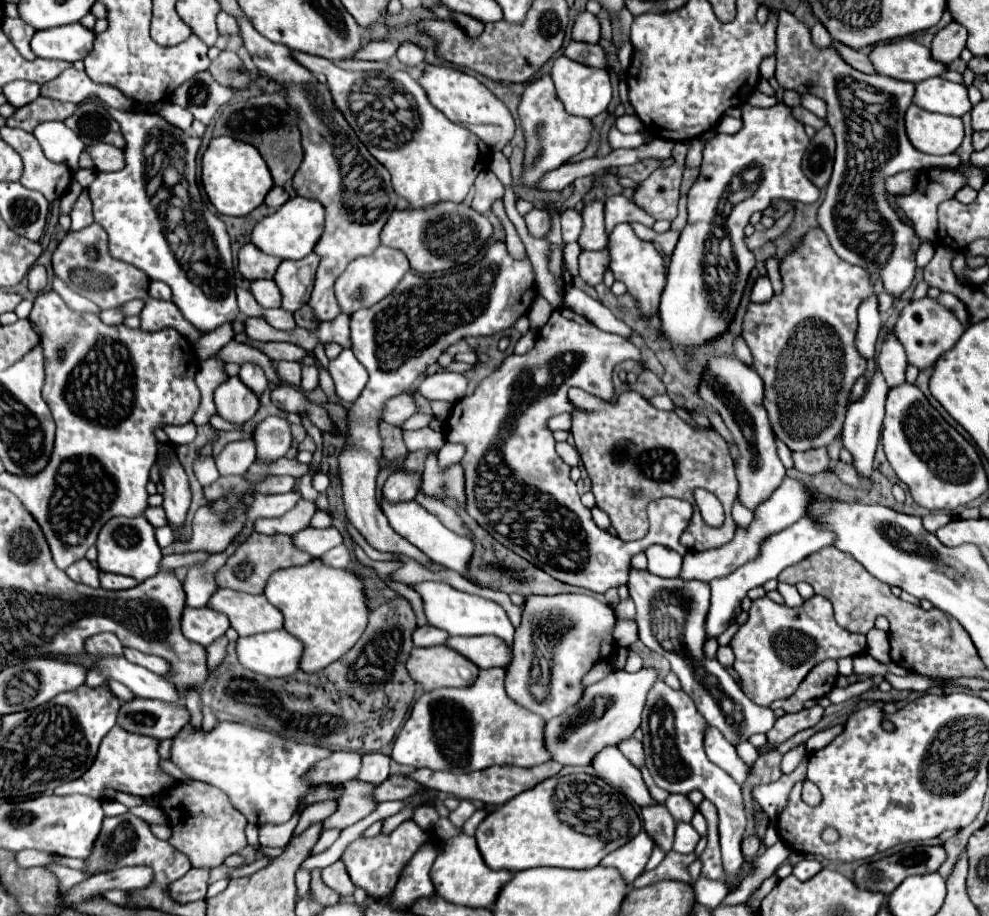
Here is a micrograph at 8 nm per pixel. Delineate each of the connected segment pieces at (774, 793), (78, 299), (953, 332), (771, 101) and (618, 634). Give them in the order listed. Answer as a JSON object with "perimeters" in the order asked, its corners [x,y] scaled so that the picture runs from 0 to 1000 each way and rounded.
{"perimeters":[[[[817,825],[800,845],[792,845],[786,853],[761,860],[761,871],[769,878],[772,889],[781,896],[792,885],[803,856],[815,848]]],[[[54,303],[54,317],[56,317],[74,338],[78,338],[78,341],[94,341],[94,343],[100,343],[100,341],[102,341],[102,338],[98,338],[98,334],[96,334],[94,330],[90,330],[88,325],[72,319],[60,303]]],[[[933,325],[933,328],[921,330],[911,341],[909,349],[905,352],[905,362],[907,362],[907,369],[911,371],[911,376],[915,378],[917,395],[929,404],[937,404],[937,402],[945,400],[945,395],[949,393],[951,386],[956,386],[958,382],[962,382],[966,378],[966,373],[976,362],[976,356],[958,336],[947,332],[943,325]]],[[[763,98],[763,100],[757,105],[755,111],[757,111],[759,116],[771,116],[771,118],[778,118],[778,116],[784,116],[784,114],[786,114],[786,107],[782,107],[782,105],[774,105],[771,100]]],[[[624,675],[619,693],[626,705],[638,705],[646,697],[644,681],[641,677]]]]}

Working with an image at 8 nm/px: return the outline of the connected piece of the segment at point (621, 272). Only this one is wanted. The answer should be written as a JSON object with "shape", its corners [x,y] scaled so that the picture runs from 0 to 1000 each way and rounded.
{"shape":[[[624,245],[615,259],[617,293],[623,307],[630,308],[634,319],[644,328],[644,334],[652,347],[658,347],[666,336],[666,325],[672,314],[672,282],[662,273],[658,264],[642,258],[638,245]]]}

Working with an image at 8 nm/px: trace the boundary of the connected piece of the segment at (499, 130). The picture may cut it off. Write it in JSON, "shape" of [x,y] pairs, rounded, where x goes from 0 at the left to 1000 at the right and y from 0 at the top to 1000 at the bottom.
{"shape":[[[432,70],[428,74],[424,92],[428,94],[428,98],[432,100],[436,114],[442,120],[446,120],[456,133],[474,140],[478,146],[484,146],[484,151],[490,157],[494,157],[496,164],[507,164],[519,151],[521,131],[519,131],[517,122],[480,83],[474,83],[474,81],[470,81],[466,76],[460,76],[456,72],[438,72],[438,70]]]}

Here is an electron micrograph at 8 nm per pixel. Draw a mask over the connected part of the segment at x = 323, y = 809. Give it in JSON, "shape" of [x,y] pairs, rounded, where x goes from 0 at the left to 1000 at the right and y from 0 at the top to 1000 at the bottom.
{"shape":[[[323,876],[323,878],[312,880],[312,882],[304,889],[304,895],[302,895],[300,904],[298,904],[298,910],[304,910],[310,902],[314,902],[314,900],[319,900],[319,897],[323,897],[323,895],[333,893],[337,886],[339,886],[339,876]]]}

